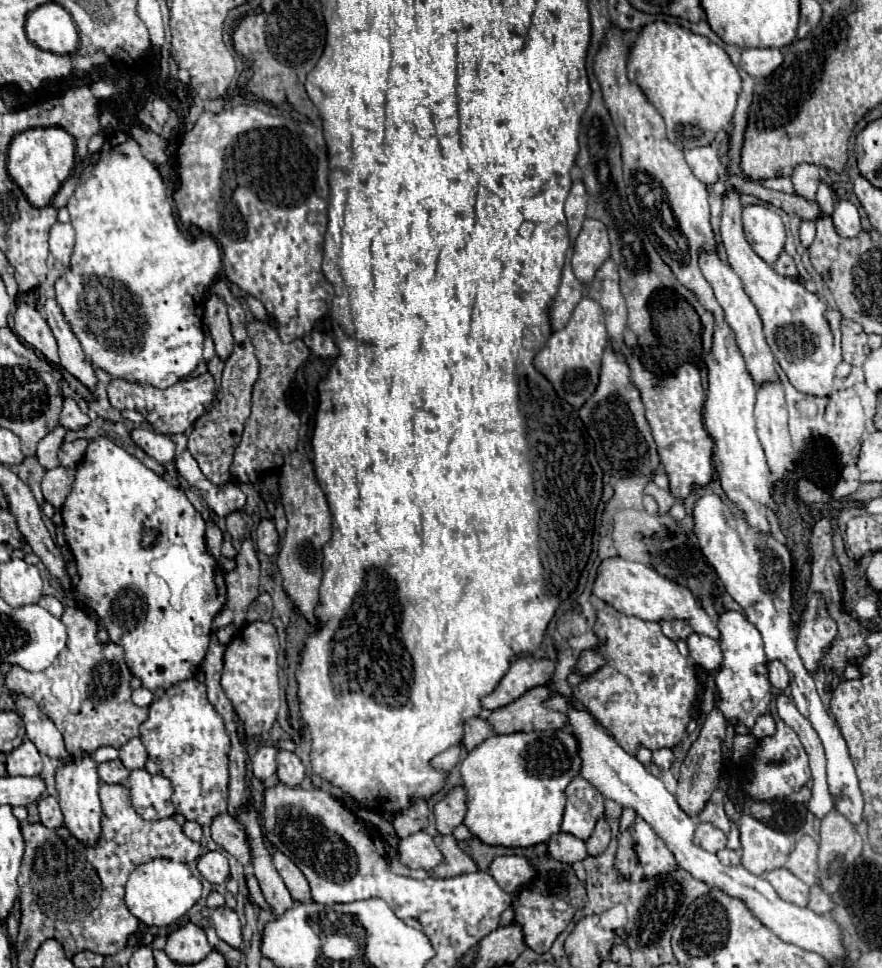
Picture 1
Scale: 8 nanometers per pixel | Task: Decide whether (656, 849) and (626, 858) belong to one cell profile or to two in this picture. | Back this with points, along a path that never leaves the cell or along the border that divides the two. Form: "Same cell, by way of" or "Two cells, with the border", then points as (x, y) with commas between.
Two cells, with the border (631, 827), (633, 828), (634, 840), (636, 841), (635, 849), (638, 853), (638, 860), (643, 866), (645, 877)

